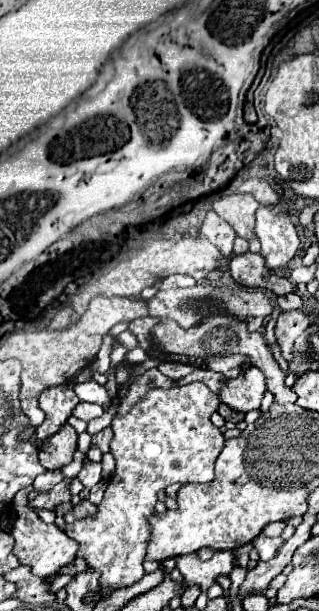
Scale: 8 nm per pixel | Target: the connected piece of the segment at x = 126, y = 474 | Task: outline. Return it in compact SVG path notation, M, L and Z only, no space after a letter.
M192 382L186 386L174 388L152 388L140 398L128 414L116 416L112 420L114 438L110 442L110 454L116 460L116 472L110 478L102 502L96 506L98 512L94 516L86 516L76 520L74 524L64 524L64 532L78 542L78 558L84 558L90 568L100 570L100 584L104 594L132 586L146 572L142 568L144 562L144 546L148 542L148 516L154 512L154 504L158 500L156 492L164 490L170 484L210 483L214 480L214 462L224 446L222 432L210 422L210 416L218 410L220 400L208 386L202 382Z

